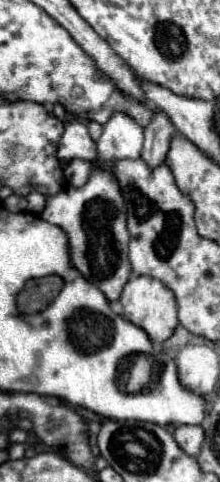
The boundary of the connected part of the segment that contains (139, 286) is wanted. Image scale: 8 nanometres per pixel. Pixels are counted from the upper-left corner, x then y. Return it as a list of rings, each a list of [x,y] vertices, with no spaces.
[[[132,276],[124,286],[120,296],[120,304],[124,308],[124,318],[132,324],[140,326],[152,342],[164,342],[172,336],[174,328],[178,326],[176,318],[176,300],[172,298],[172,290],[168,290],[160,280],[148,276]]]

